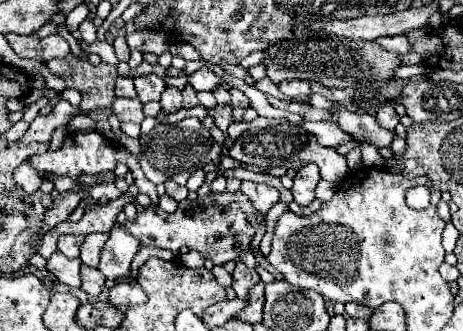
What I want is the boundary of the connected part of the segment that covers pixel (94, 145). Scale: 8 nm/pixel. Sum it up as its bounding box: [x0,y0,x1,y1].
[31,131,159,205]

